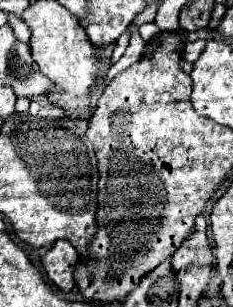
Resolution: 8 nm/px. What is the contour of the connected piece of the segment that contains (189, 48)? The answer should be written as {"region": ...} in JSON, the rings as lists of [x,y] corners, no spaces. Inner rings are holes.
{"region":[[[196,40],[191,43],[187,43],[184,45],[183,48],[183,59],[189,62],[195,62],[202,51],[205,49],[206,40]]]}

